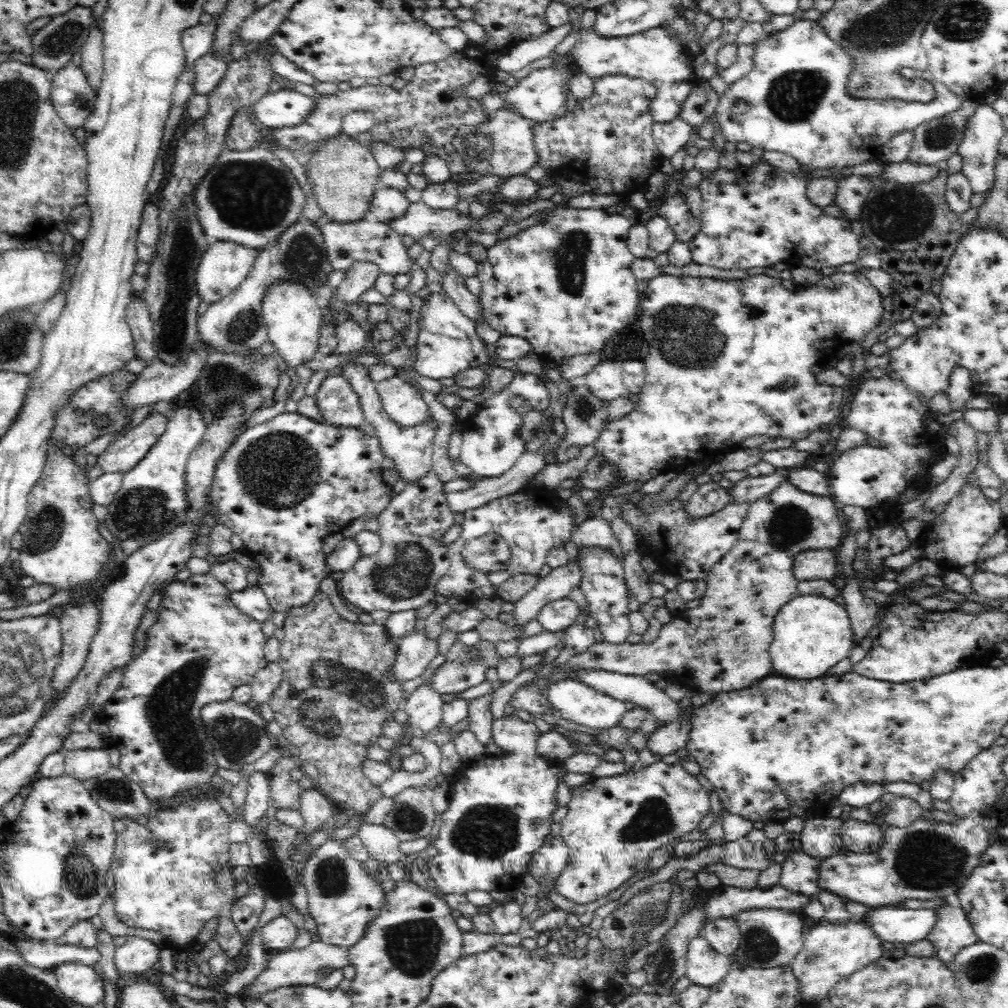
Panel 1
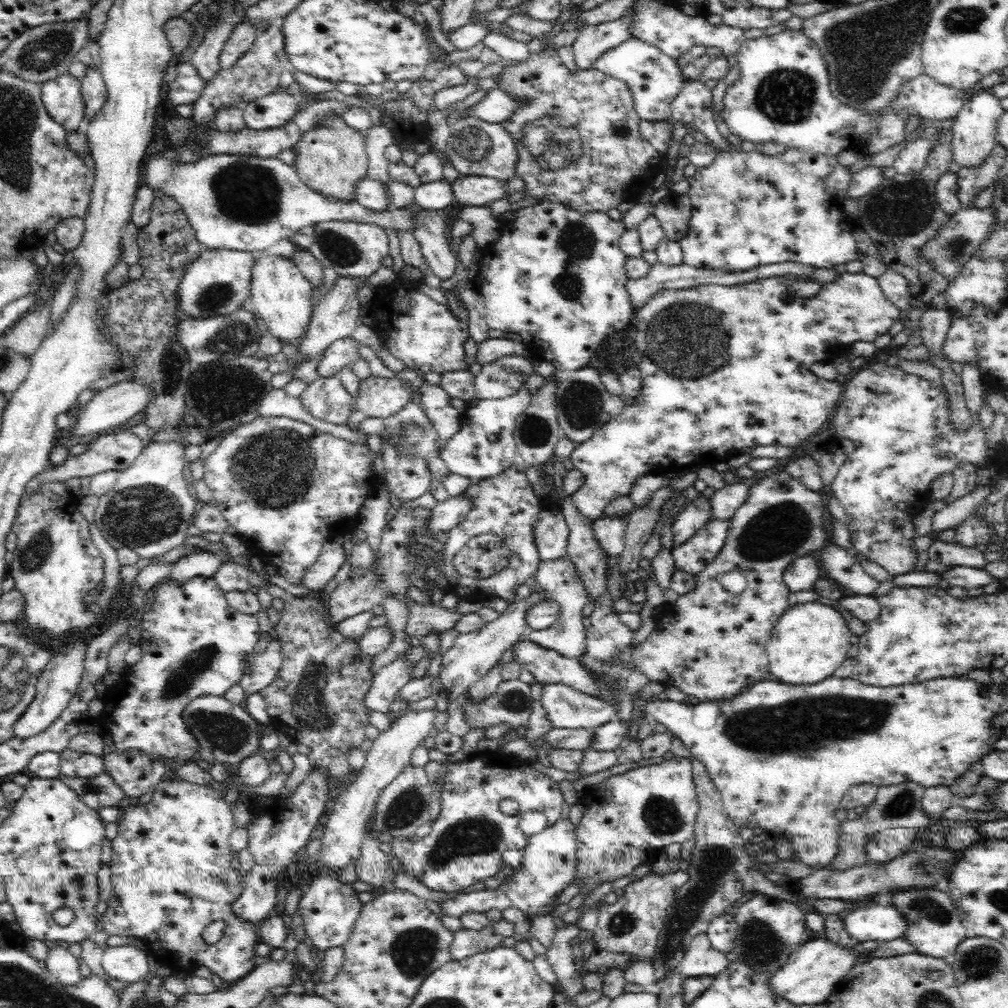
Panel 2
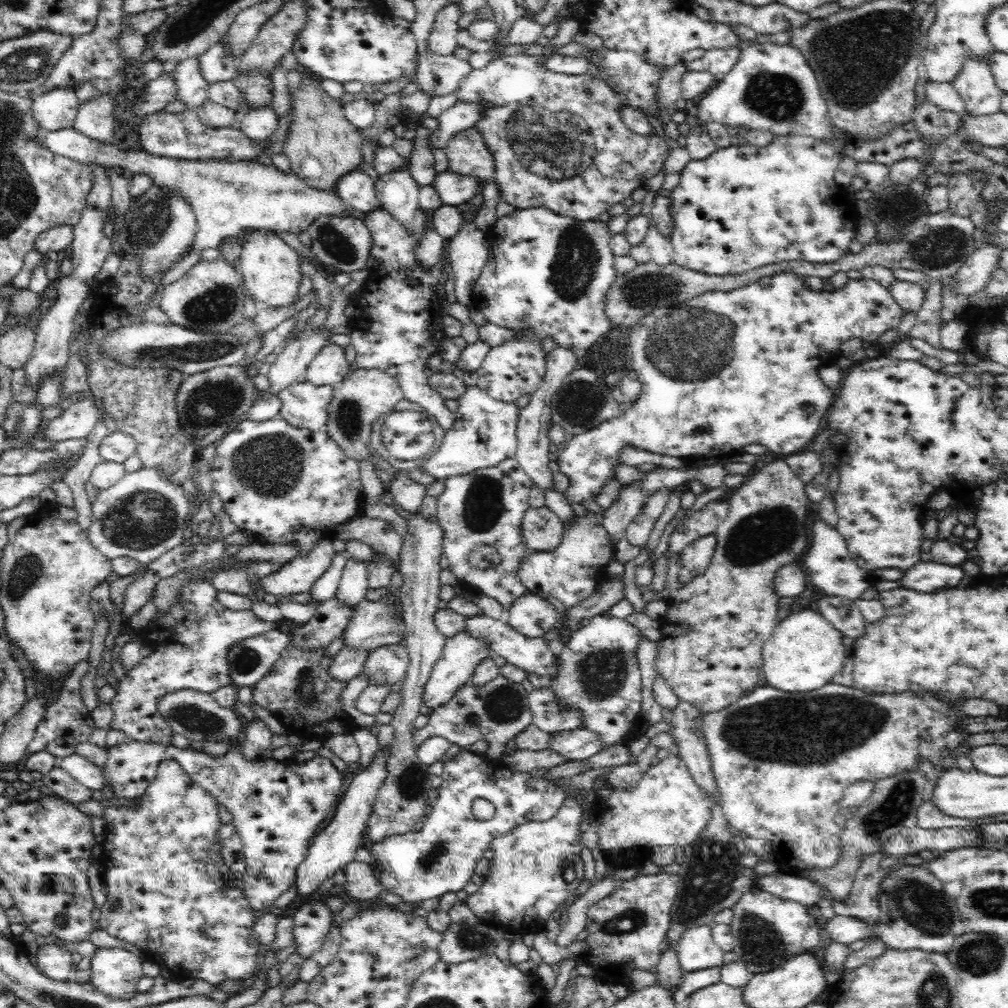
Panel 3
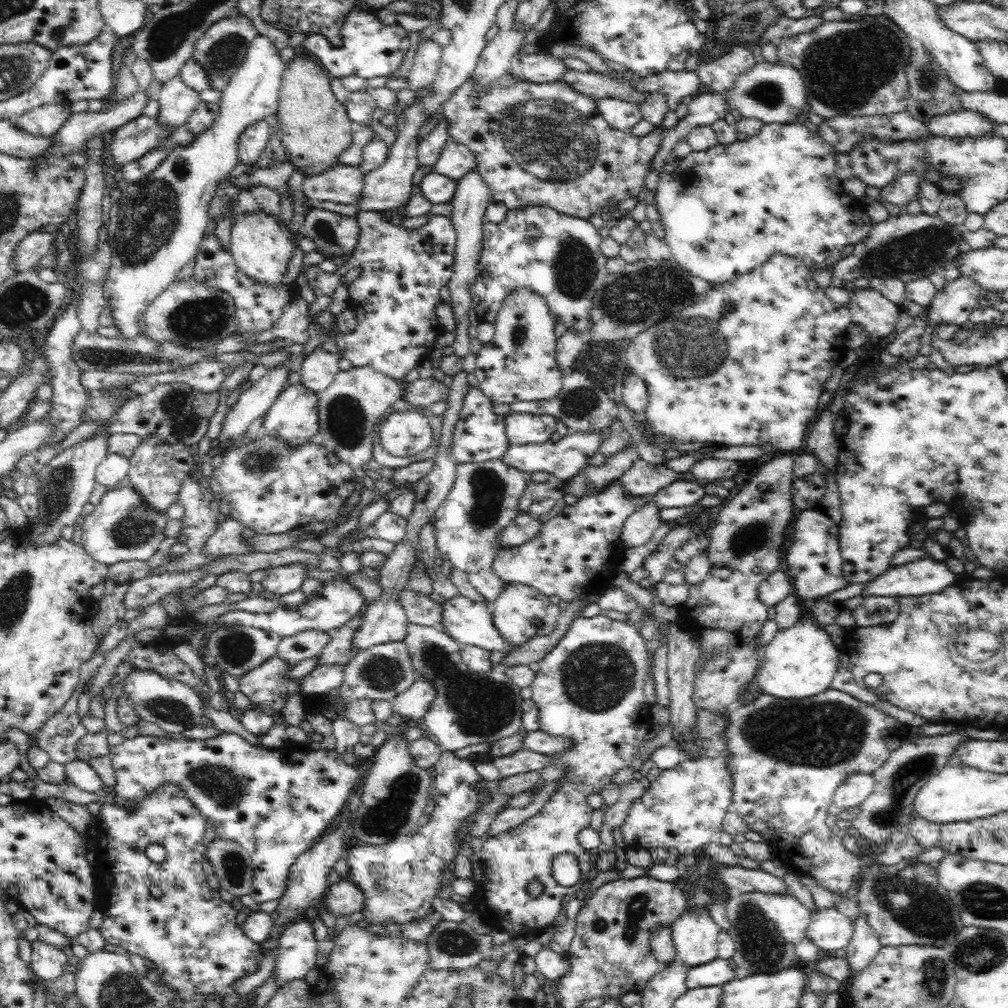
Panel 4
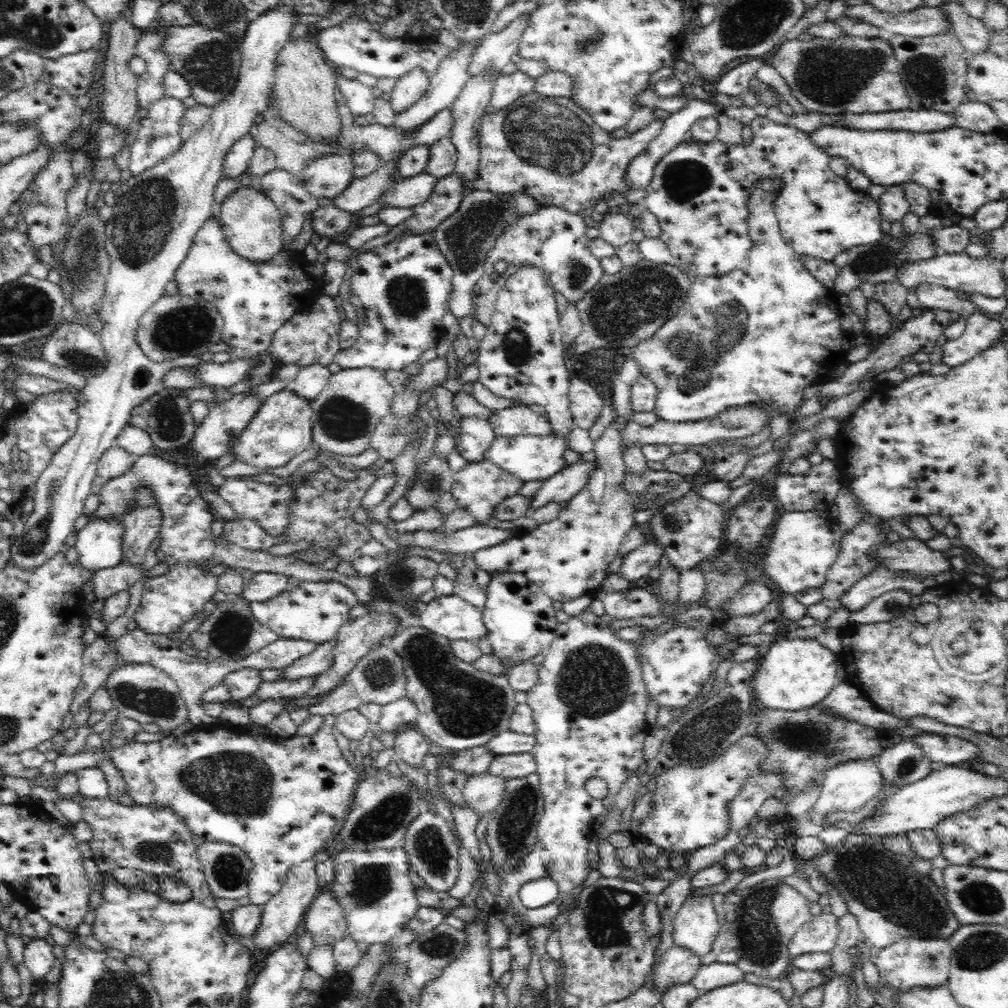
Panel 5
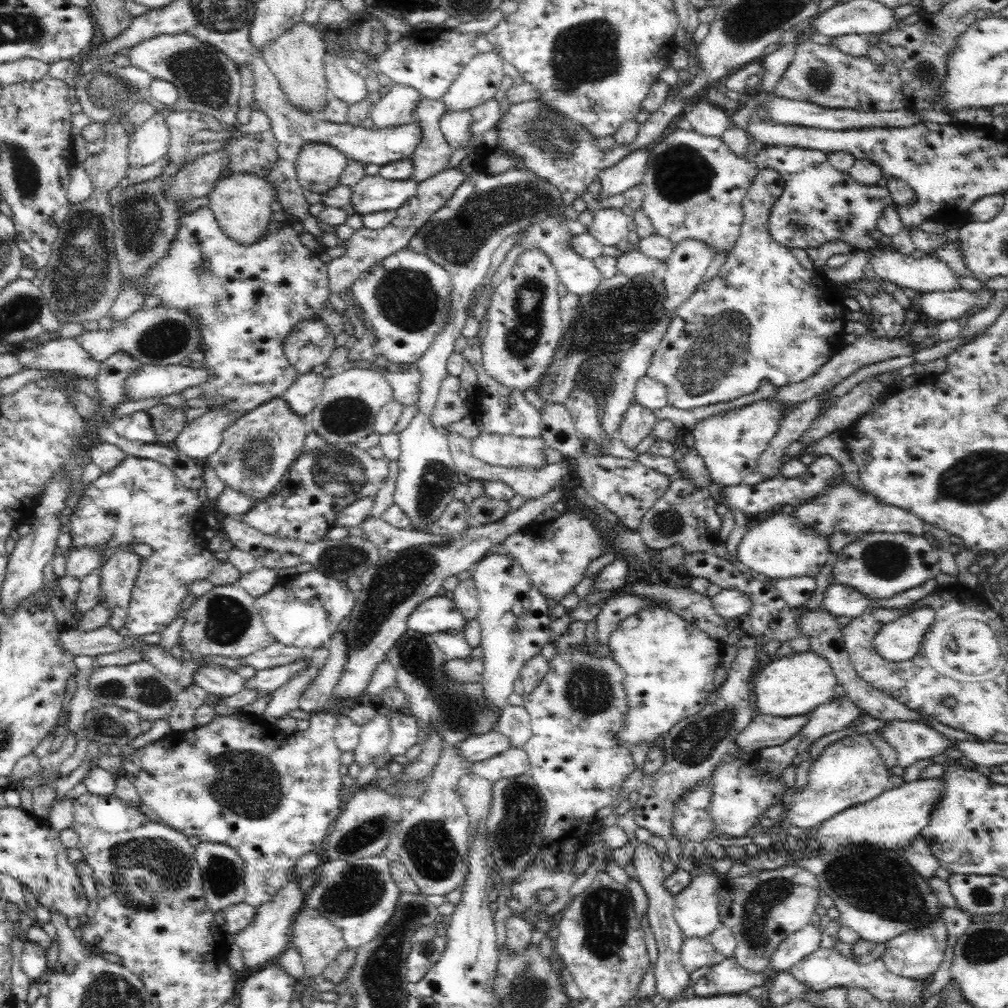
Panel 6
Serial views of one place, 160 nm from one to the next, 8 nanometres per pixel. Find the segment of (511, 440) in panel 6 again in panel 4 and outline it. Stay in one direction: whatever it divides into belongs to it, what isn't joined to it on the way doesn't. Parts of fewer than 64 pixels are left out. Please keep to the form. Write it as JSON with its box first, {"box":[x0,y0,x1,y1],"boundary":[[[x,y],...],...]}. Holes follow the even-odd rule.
{"box":[500,433,600,482],"boundary":[[[574,433],[562,436],[558,441],[546,440],[544,444],[508,444],[500,459],[510,467],[529,475],[532,472],[548,472],[562,482],[576,476],[584,466],[588,466],[588,456],[596,453],[600,446],[600,433]]]}

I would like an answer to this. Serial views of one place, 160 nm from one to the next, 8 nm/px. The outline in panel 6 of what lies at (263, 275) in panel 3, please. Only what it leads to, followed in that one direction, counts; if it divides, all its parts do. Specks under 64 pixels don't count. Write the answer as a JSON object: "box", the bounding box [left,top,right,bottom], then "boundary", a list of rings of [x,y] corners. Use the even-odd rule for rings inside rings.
{"box":[207,172,276,244],"boundary":[[[232,172],[222,175],[216,180],[212,192],[207,197],[207,206],[213,212],[220,228],[240,244],[252,244],[254,240],[266,236],[270,219],[276,216],[270,209],[270,204],[275,200],[272,187],[264,177],[249,172]]]}

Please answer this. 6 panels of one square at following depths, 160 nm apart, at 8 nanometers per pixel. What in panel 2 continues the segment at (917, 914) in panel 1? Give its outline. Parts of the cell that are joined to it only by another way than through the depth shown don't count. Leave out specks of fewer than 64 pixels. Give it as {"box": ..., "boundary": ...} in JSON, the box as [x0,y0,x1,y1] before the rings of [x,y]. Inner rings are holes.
{"box":[844,904,906,943],"boundary":[[[873,904],[846,914],[844,931],[858,943],[876,940],[878,943],[900,938],[906,930],[906,919],[892,906]]]}

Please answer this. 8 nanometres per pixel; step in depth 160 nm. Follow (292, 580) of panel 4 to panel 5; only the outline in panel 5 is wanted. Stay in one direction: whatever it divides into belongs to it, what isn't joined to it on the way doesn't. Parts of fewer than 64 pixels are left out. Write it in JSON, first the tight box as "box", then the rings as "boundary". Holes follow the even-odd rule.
{"box":[241,572,288,602],"boundary":[[[258,572],[245,580],[245,588],[241,595],[252,602],[264,602],[274,598],[276,594],[284,592],[288,587],[288,579],[284,574],[272,572]]]}

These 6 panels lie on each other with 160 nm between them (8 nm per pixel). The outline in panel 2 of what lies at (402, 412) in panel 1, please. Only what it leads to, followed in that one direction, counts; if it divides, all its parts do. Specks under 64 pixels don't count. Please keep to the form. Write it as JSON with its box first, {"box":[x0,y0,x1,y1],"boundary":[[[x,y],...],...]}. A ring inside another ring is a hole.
{"box":[350,375,410,418],"boundary":[[[370,375],[360,380],[357,392],[358,394],[355,397],[350,398],[350,410],[351,412],[352,410],[359,410],[360,413],[363,413],[368,418],[389,418],[402,410],[408,404],[408,399],[410,398],[408,392],[402,387],[400,379],[396,377],[387,378]]]}

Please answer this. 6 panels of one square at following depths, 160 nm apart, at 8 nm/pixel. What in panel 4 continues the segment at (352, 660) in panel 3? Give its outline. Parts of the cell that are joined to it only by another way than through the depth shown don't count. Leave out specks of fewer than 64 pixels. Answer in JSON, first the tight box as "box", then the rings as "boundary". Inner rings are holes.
{"box":[298,666,344,698],"boundary":[[[319,666],[310,671],[298,682],[298,694],[302,698],[321,695],[334,690],[344,680],[344,666]]]}

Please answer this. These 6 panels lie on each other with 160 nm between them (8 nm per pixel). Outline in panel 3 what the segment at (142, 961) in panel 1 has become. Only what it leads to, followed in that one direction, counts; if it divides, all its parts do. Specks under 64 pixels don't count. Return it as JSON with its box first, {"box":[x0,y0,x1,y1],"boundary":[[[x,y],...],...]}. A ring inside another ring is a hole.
{"box":[88,948,143,1001],"boundary":[[[101,948],[96,949],[94,955],[90,958],[90,978],[88,983],[94,987],[94,991],[100,991],[102,995],[118,1001],[127,1001],[138,994],[136,990],[140,984],[142,973],[143,956],[127,948]]]}

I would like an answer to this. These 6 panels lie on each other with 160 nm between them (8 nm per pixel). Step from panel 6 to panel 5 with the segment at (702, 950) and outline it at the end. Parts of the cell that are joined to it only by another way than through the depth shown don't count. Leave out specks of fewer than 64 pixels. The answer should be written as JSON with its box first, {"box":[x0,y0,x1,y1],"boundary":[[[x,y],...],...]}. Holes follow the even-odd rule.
{"box":[655,946,705,993],"boundary":[[[674,946],[663,954],[655,968],[655,985],[663,993],[670,984],[690,983],[704,963],[705,960],[696,952],[682,946]]]}

